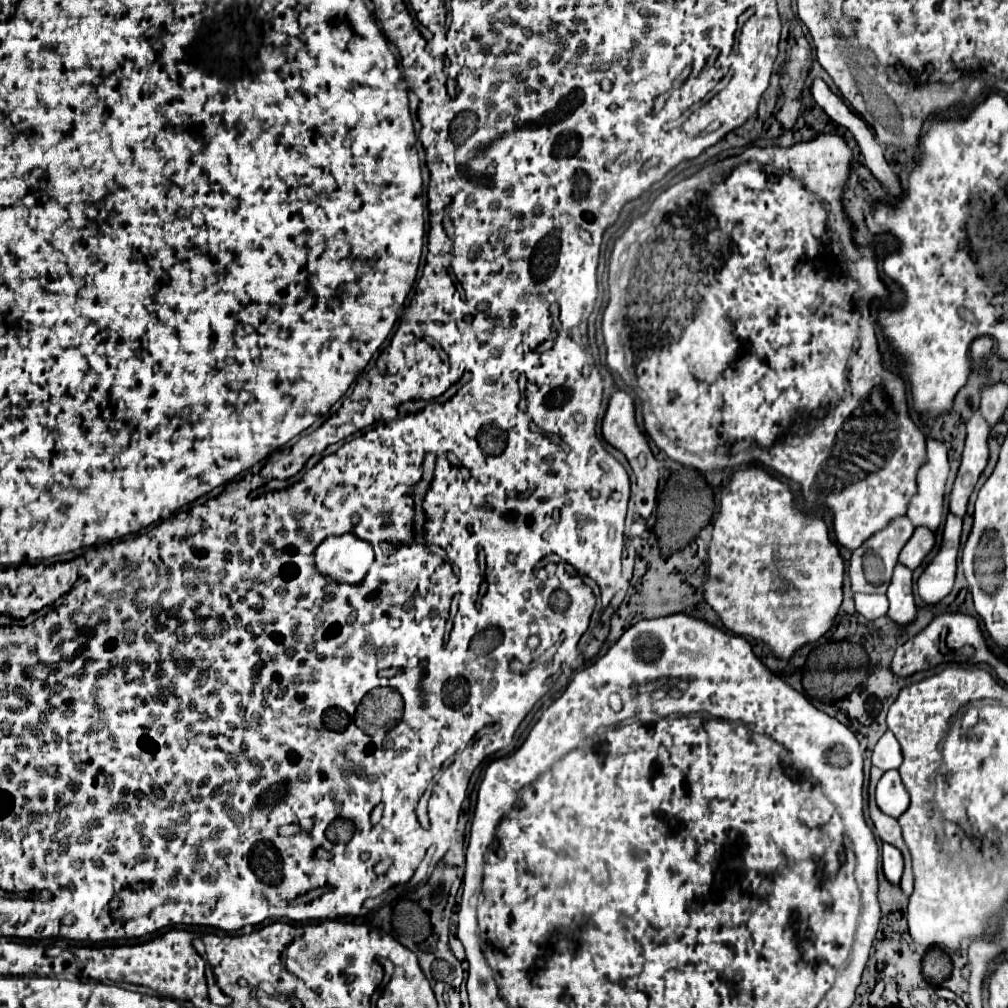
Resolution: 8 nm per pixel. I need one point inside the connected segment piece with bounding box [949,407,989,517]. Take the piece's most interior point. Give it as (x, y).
(975, 453)

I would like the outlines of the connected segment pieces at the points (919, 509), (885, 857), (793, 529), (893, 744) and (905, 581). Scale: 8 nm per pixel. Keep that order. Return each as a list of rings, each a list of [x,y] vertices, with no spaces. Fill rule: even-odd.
[[[927,437],[925,463],[917,471],[917,493],[907,505],[907,517],[913,525],[925,525],[931,531],[937,531],[941,521],[947,473],[949,461],[945,445],[937,439]]]
[[[883,843],[881,847],[881,867],[883,867],[883,875],[889,883],[897,885],[901,879],[901,853],[897,851],[897,847]]]
[[[761,467],[741,469],[733,475],[721,495],[721,513],[709,543],[709,579],[705,581],[705,601],[717,611],[727,629],[765,641],[773,655],[789,659],[799,647],[817,641],[833,625],[843,599],[843,569],[837,543],[829,537],[823,517],[803,515],[795,509],[785,483]]]
[[[885,731],[873,749],[873,765],[883,771],[889,771],[889,769],[899,769],[901,761],[903,759],[897,737],[891,731]]]
[[[897,563],[887,589],[887,599],[889,599],[887,615],[901,625],[907,625],[915,619],[915,601],[911,585],[913,585],[911,571],[903,563]]]

